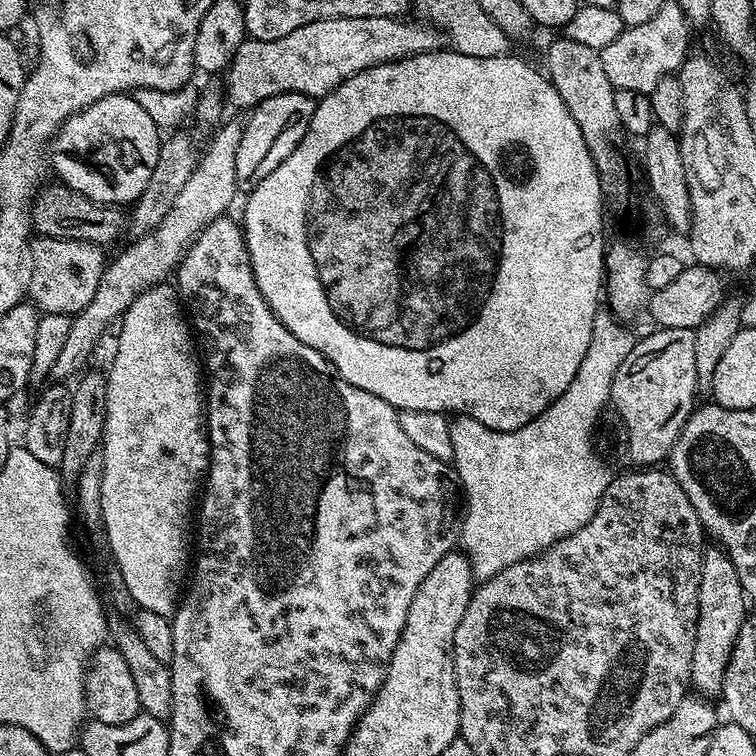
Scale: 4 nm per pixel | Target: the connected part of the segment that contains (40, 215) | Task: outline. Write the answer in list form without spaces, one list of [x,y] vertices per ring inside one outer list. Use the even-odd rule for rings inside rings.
[[[56,182],[53,188],[41,187],[30,207],[32,209],[32,230],[37,237],[49,236],[63,240],[81,240],[101,246],[109,246],[126,232],[126,212],[115,204],[103,204],[78,194],[66,185]]]

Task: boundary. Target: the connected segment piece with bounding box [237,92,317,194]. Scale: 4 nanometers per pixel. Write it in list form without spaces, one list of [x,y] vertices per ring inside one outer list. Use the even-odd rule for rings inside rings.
[[[287,92],[266,98],[247,113],[248,120],[243,123],[242,143],[238,146],[237,159],[238,189],[241,193],[254,191],[262,178],[278,170],[278,166],[282,166],[282,162],[294,154],[298,142],[302,142],[310,126],[310,118],[314,118],[316,105],[317,101],[311,96]]]

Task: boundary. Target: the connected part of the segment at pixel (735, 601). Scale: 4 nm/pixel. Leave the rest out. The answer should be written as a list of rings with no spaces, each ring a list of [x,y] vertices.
[[[705,547],[700,561],[702,570],[698,586],[698,630],[690,666],[690,684],[701,697],[712,698],[719,693],[722,686],[726,662],[729,661],[734,642],[745,631],[744,615],[747,614],[749,605],[742,590],[742,582],[738,582],[734,562],[730,562],[723,548]]]

